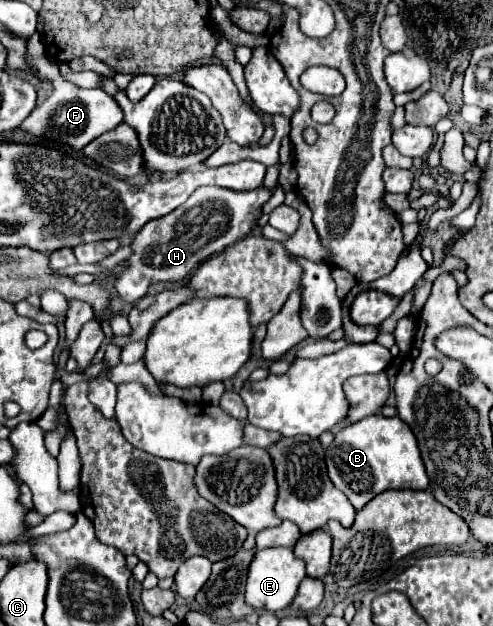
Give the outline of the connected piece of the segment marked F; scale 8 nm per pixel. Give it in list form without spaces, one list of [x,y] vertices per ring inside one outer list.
[[[35,33],[28,40],[26,60],[32,67],[48,76],[53,85],[52,95],[40,107],[36,107],[32,111],[32,115],[28,115],[28,119],[24,119],[24,123],[20,125],[24,131],[32,133],[34,139],[46,137],[46,139],[66,143],[74,149],[82,149],[92,139],[104,135],[106,131],[112,131],[116,125],[120,125],[124,121],[120,105],[116,103],[114,97],[104,93],[102,89],[82,89],[82,87],[62,79],[56,69],[58,68],[57,61],[47,56],[46,46],[39,33]]]

